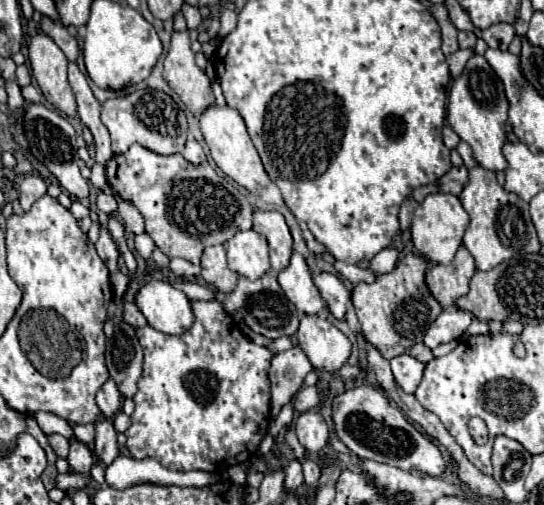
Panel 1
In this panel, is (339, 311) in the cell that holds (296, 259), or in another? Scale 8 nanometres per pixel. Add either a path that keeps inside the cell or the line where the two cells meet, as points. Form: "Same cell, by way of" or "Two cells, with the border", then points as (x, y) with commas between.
Two cells, with the border (313, 271), (313, 282), (321, 296), (325, 299), (325, 302), (327, 302), (328, 309), (326, 311)

